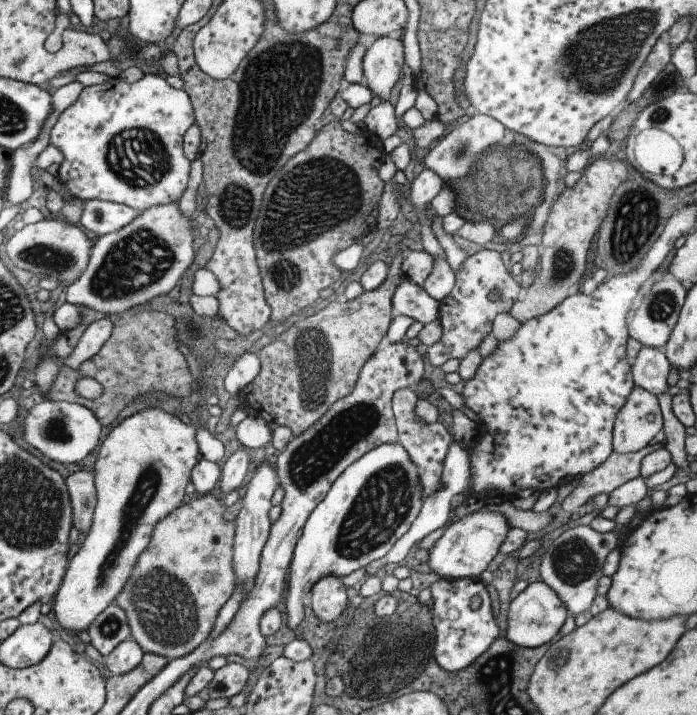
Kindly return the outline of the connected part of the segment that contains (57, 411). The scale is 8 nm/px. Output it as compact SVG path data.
M45 399L28 410L21 425L23 438L33 449L62 464L76 464L86 458L96 449L102 434L100 422L88 408L67 401Z

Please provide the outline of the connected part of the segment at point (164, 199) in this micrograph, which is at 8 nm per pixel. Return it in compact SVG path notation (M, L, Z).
M147 70L144 78L134 83L112 77L104 84L86 86L52 128L50 144L64 155L57 178L80 201L112 200L138 211L148 206L174 204L182 198L190 178L191 162L182 152L182 142L192 124L195 115L188 94L172 88L159 70Z

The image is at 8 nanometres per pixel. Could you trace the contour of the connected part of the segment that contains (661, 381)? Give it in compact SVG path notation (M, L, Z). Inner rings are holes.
M642 345L631 368L633 382L638 388L648 390L656 397L668 394L662 392L670 392L668 373L671 365L662 350Z

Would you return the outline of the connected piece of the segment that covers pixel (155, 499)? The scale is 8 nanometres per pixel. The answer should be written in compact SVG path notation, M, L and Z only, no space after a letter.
M160 406L133 414L110 431L98 450L94 466L97 502L93 510L92 528L86 534L76 556L70 560L70 567L54 598L54 616L62 624L62 628L75 633L80 630L88 631L96 616L113 603L130 580L138 556L148 548L154 524L182 506L186 486L191 482L192 470L200 460L196 426L184 424L180 418L169 414Z

